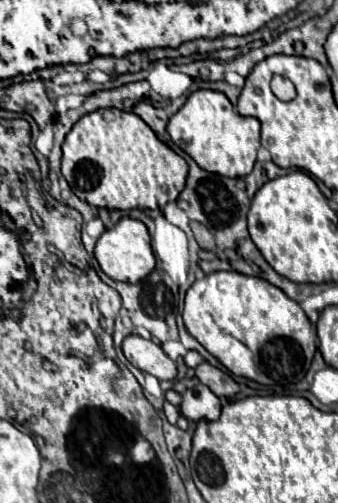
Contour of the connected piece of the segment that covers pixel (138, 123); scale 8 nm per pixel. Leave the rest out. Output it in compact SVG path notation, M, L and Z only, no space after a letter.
M120 109L84 115L66 135L62 151L62 175L76 197L110 211L158 209L176 201L188 175L188 165L178 153L164 145L138 115Z

